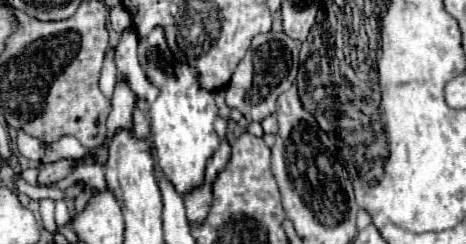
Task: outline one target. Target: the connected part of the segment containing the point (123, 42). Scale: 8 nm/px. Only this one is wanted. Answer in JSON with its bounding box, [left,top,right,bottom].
[114,29,160,103]

